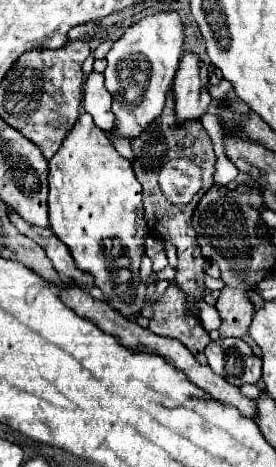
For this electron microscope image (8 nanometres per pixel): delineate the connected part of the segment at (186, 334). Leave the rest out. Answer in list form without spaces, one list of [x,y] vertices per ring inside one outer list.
[[[169,284],[163,296],[151,306],[153,318],[149,320],[149,330],[159,336],[173,336],[181,340],[201,364],[207,364],[205,346],[211,338],[195,316],[187,316],[187,300],[183,300],[183,292]]]

